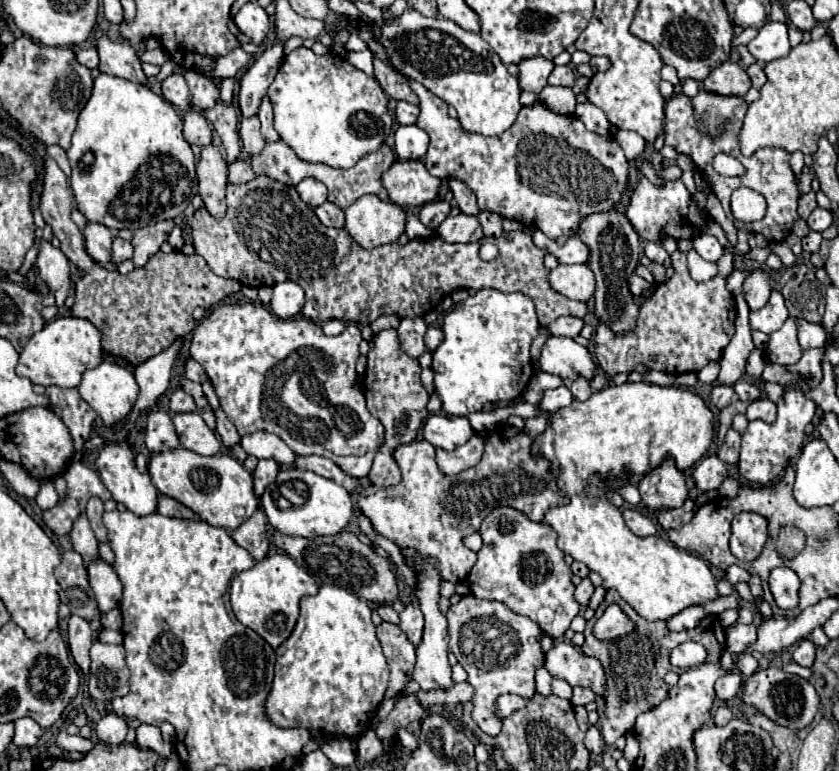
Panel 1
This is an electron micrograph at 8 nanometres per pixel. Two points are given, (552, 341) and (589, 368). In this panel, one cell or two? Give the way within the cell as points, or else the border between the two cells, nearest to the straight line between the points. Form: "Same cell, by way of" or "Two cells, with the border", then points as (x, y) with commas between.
Same cell, by way of (571, 353)

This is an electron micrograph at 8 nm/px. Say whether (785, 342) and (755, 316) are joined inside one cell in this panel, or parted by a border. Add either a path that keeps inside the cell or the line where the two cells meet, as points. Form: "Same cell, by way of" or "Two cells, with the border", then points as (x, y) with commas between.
Two cells, with the border (769, 335), (771, 334), (771, 332), (779, 330), (779, 328), (783, 326), (783, 324), (785, 323), (785, 320), (787, 320), (787, 318), (790, 317)

